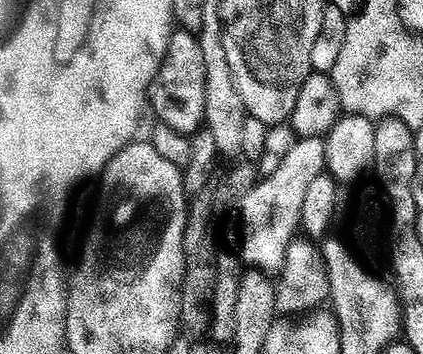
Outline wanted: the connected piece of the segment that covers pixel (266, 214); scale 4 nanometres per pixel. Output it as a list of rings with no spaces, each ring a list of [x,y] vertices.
[[[323,137],[295,139],[288,158],[280,162],[276,174],[251,183],[242,196],[242,256],[249,267],[274,274],[281,269],[298,224],[303,223],[304,194],[326,167],[326,142]]]

